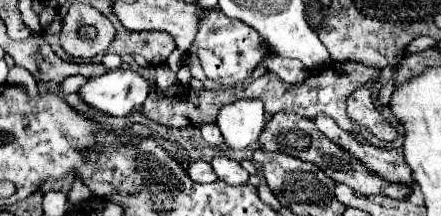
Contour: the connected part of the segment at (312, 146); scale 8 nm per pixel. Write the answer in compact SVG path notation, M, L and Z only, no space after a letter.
M276 113L276 115L272 115L270 121L266 123L266 129L262 131L262 137L260 137L258 145L266 151L284 151L284 153L288 153L292 157L298 157L302 161L310 161L316 167L320 167L332 181L344 183L360 195L386 195L386 197L392 197L392 199L406 199L412 193L410 187L406 187L404 183L386 181L380 175L366 169L360 159L356 159L352 153L348 153L346 149L336 145L324 133L320 133L318 127L314 125L314 121L310 121L306 117L298 117L296 113Z

